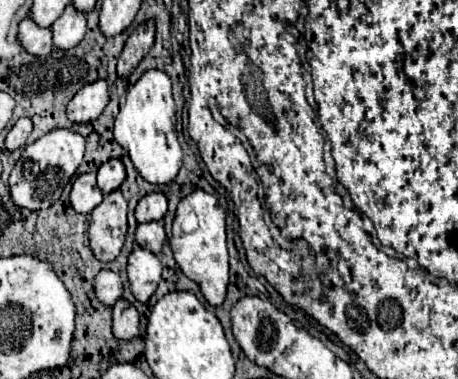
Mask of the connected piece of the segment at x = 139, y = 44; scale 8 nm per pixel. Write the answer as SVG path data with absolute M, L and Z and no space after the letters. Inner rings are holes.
M139 24L125 42L121 58L117 62L117 74L121 78L129 76L135 70L135 66L143 60L143 56L151 50L153 42L155 42L155 24Z

